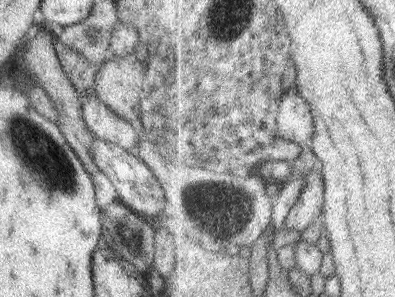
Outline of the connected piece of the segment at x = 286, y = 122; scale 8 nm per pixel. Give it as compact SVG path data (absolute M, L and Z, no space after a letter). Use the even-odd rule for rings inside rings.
M299 87L285 95L285 103L281 107L281 135L289 141L310 145L316 136L316 117L312 112L311 104L300 93Z

